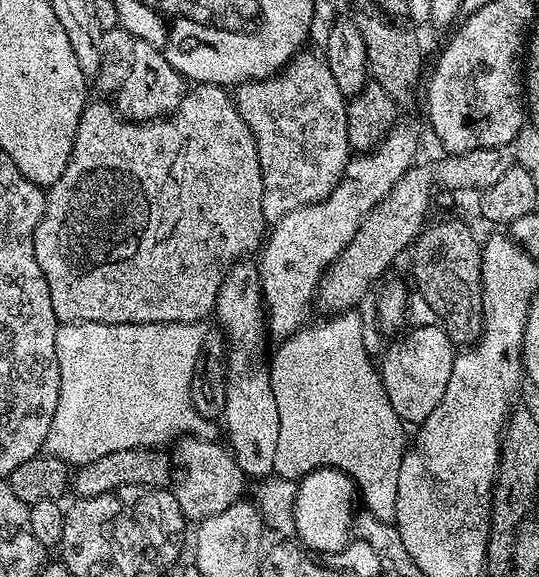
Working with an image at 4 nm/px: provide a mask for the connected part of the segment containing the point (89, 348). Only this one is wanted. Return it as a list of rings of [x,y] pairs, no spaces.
[[[71,322],[57,327],[55,348],[59,360],[59,404],[55,404],[55,416],[51,420],[51,428],[47,432],[44,453],[55,456],[59,460],[68,462],[70,467],[86,466],[99,456],[107,456],[107,452],[119,452],[127,448],[157,448],[161,442],[180,439],[182,436],[192,436],[213,440],[218,437],[219,426],[216,421],[199,416],[195,412],[195,404],[191,404],[191,376],[197,370],[197,362],[201,358],[201,346],[205,343],[206,327],[201,322],[124,322],[123,324],[107,324],[106,322]]]

